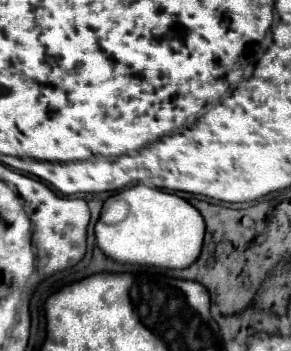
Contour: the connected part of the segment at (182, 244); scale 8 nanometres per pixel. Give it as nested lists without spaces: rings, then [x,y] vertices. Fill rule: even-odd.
[[[138,184],[112,195],[104,204],[110,205],[104,205],[94,226],[94,236],[98,248],[108,258],[132,266],[158,266],[170,270],[188,268],[198,260],[204,240],[204,218],[184,198]]]

